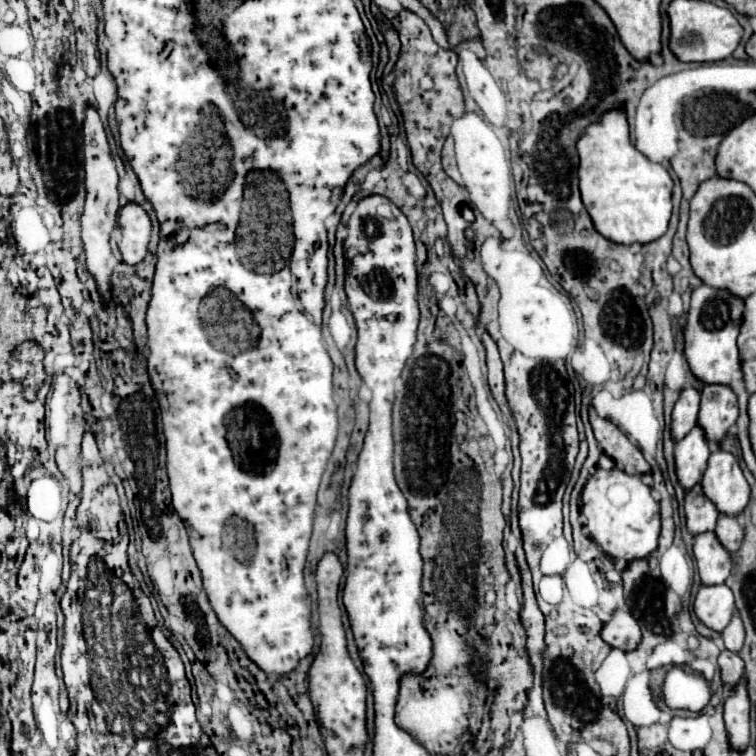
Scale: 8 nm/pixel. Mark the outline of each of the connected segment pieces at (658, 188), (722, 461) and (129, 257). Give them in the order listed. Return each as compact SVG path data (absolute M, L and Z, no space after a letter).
M611 110L607 114L601 116L599 122L591 124L587 128L587 132L581 136L581 140L577 142L577 150L579 150L579 190L581 190L581 200L583 206L587 208L595 230L615 242L615 244L647 244L653 242L657 238L661 238L667 230L669 218L671 218L671 190L673 190L673 180L669 176L669 172L657 164L647 160L631 142L629 138L629 126L627 126L627 118L623 110Z
M717 448L709 456L707 470L701 478L703 494L715 504L719 514L737 516L749 504L751 488L741 472L739 460Z
M127 204L119 212L119 228L123 238L119 250L127 264L139 264L147 254L147 244L151 236L151 220L139 204Z

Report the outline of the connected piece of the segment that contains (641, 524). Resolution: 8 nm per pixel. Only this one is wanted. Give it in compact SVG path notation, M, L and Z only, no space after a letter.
M597 470L585 484L581 494L585 526L591 538L603 548L603 552L625 558L627 562L647 558L657 548L659 538L659 502L651 496L651 488L643 484L641 476L627 474L623 470Z

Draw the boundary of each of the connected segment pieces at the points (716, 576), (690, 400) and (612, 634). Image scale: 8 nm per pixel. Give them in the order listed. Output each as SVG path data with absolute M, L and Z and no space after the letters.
M713 532L695 536L693 556L695 556L699 576L701 576L701 584L705 584L705 586L723 584L727 580L727 576L731 574L731 568L733 568L731 556L719 544L719 540Z
M687 388L681 392L673 414L671 414L671 438L677 442L697 424L699 412L699 392L695 388Z
M615 610L611 620L603 624L601 638L619 650L635 650L641 642L641 630L629 610Z

